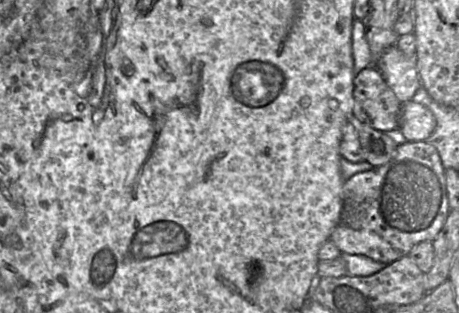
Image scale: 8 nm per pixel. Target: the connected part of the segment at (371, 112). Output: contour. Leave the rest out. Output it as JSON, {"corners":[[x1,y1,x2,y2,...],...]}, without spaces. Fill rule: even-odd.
{"corners":[[371,65,354,78,352,119,386,132,399,129,403,103,388,86,381,72]]}

